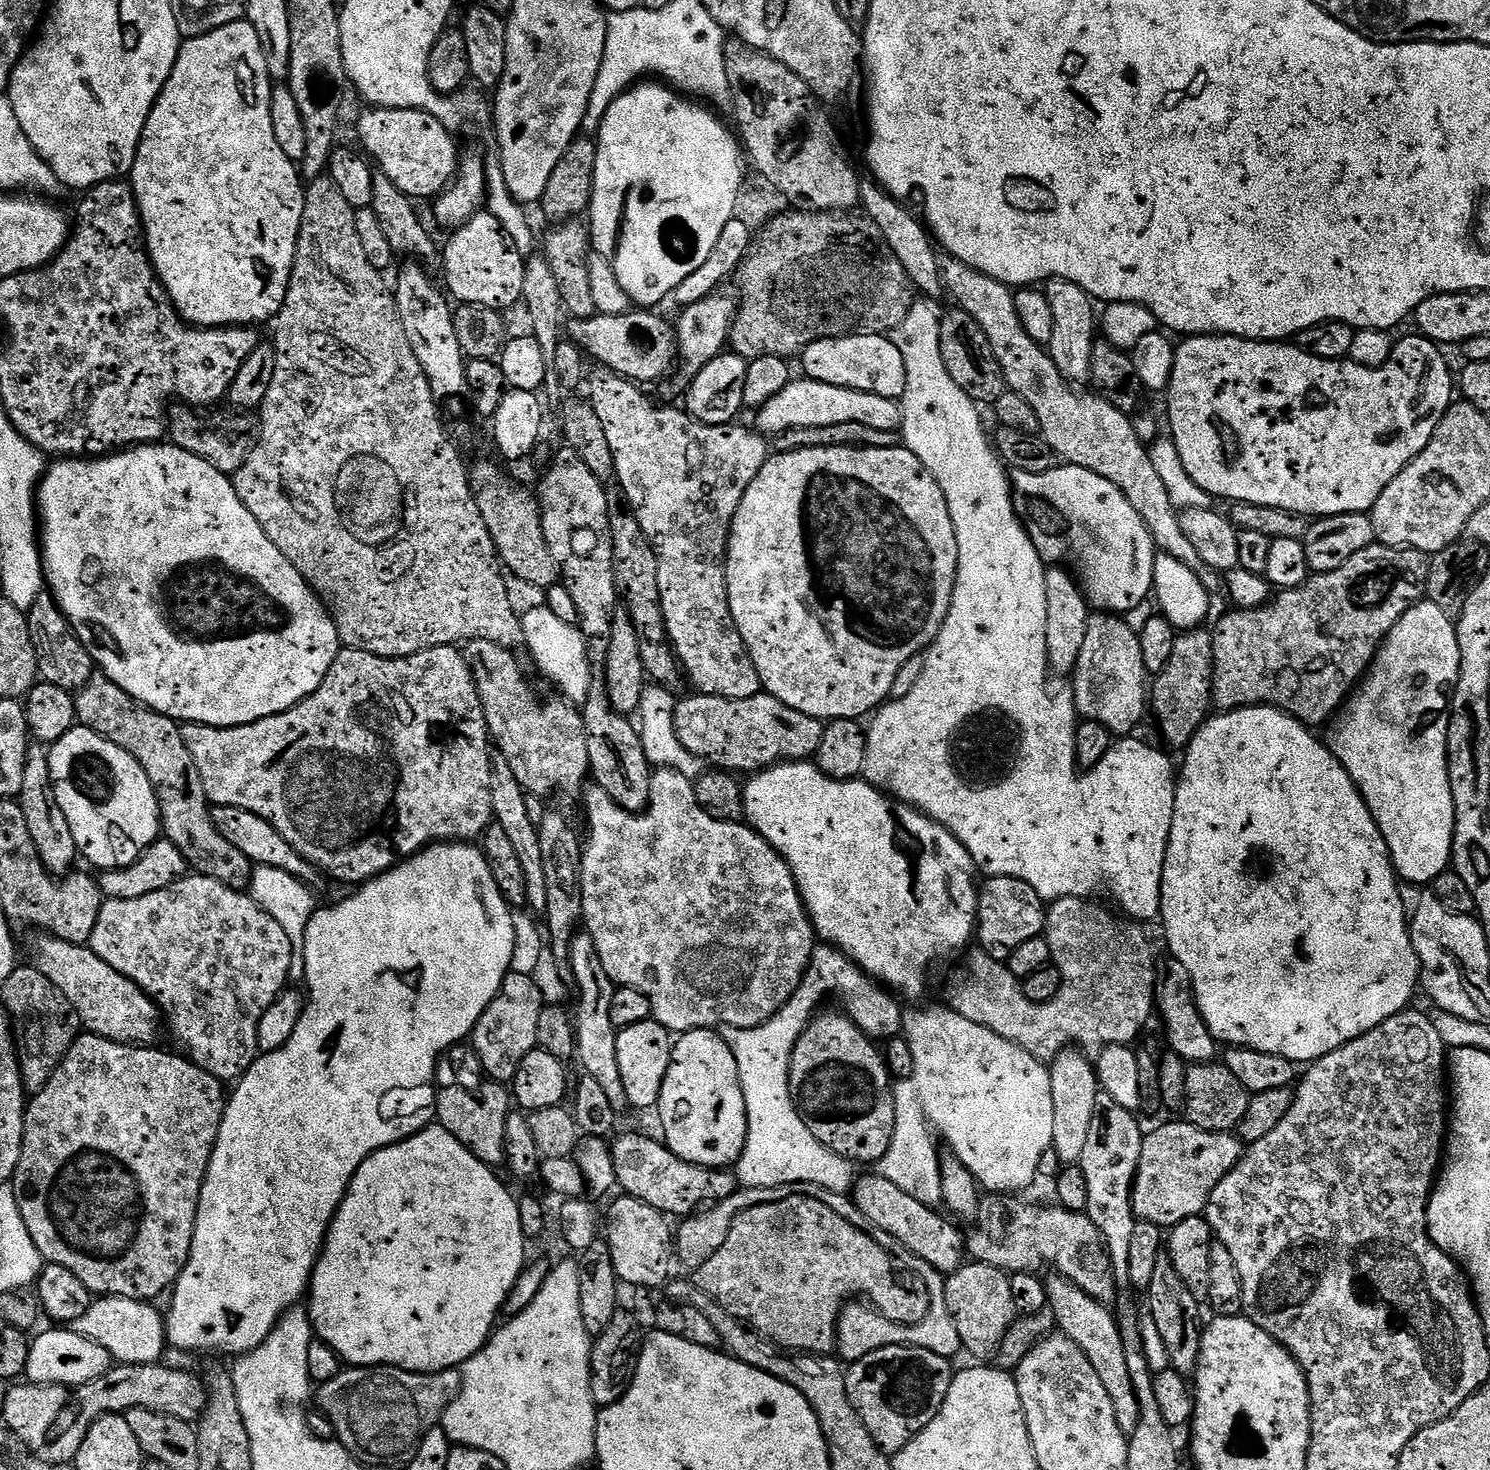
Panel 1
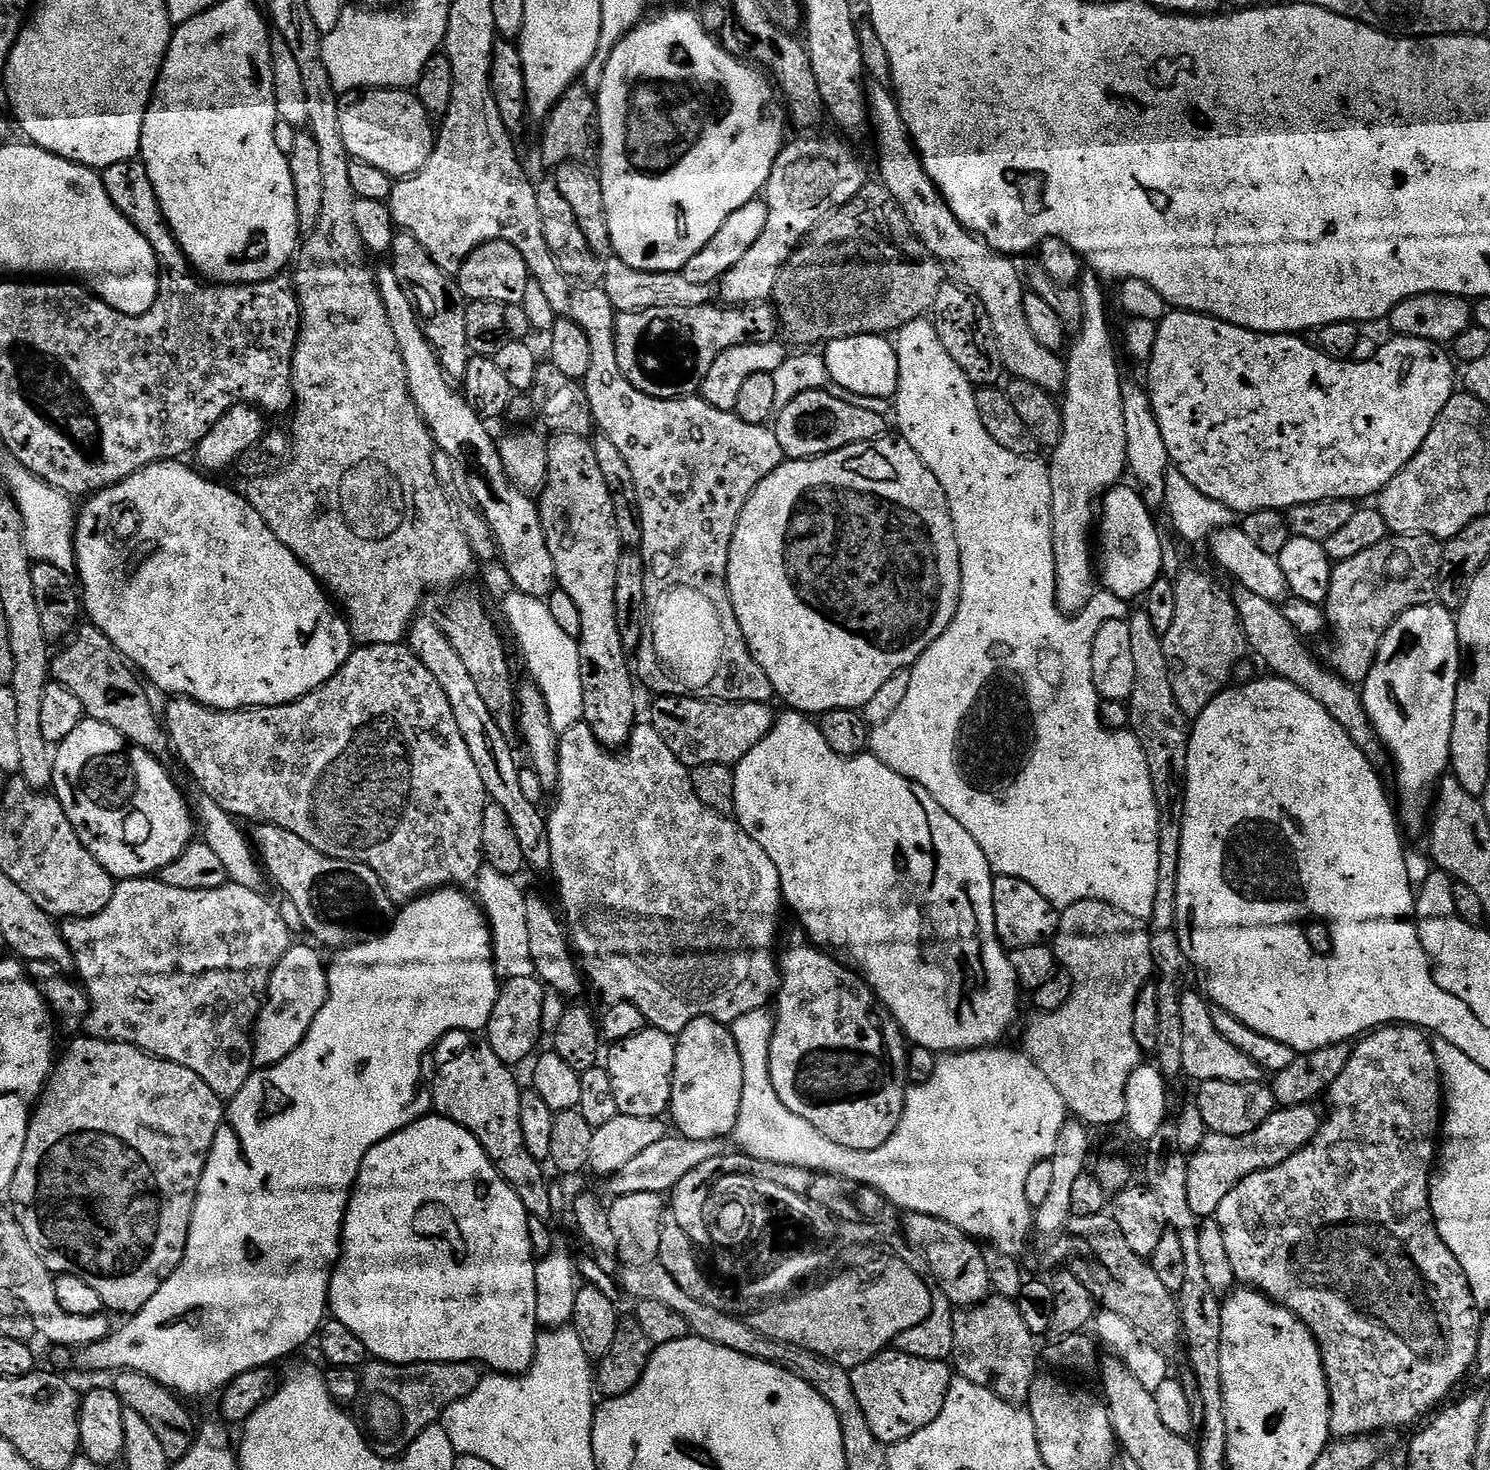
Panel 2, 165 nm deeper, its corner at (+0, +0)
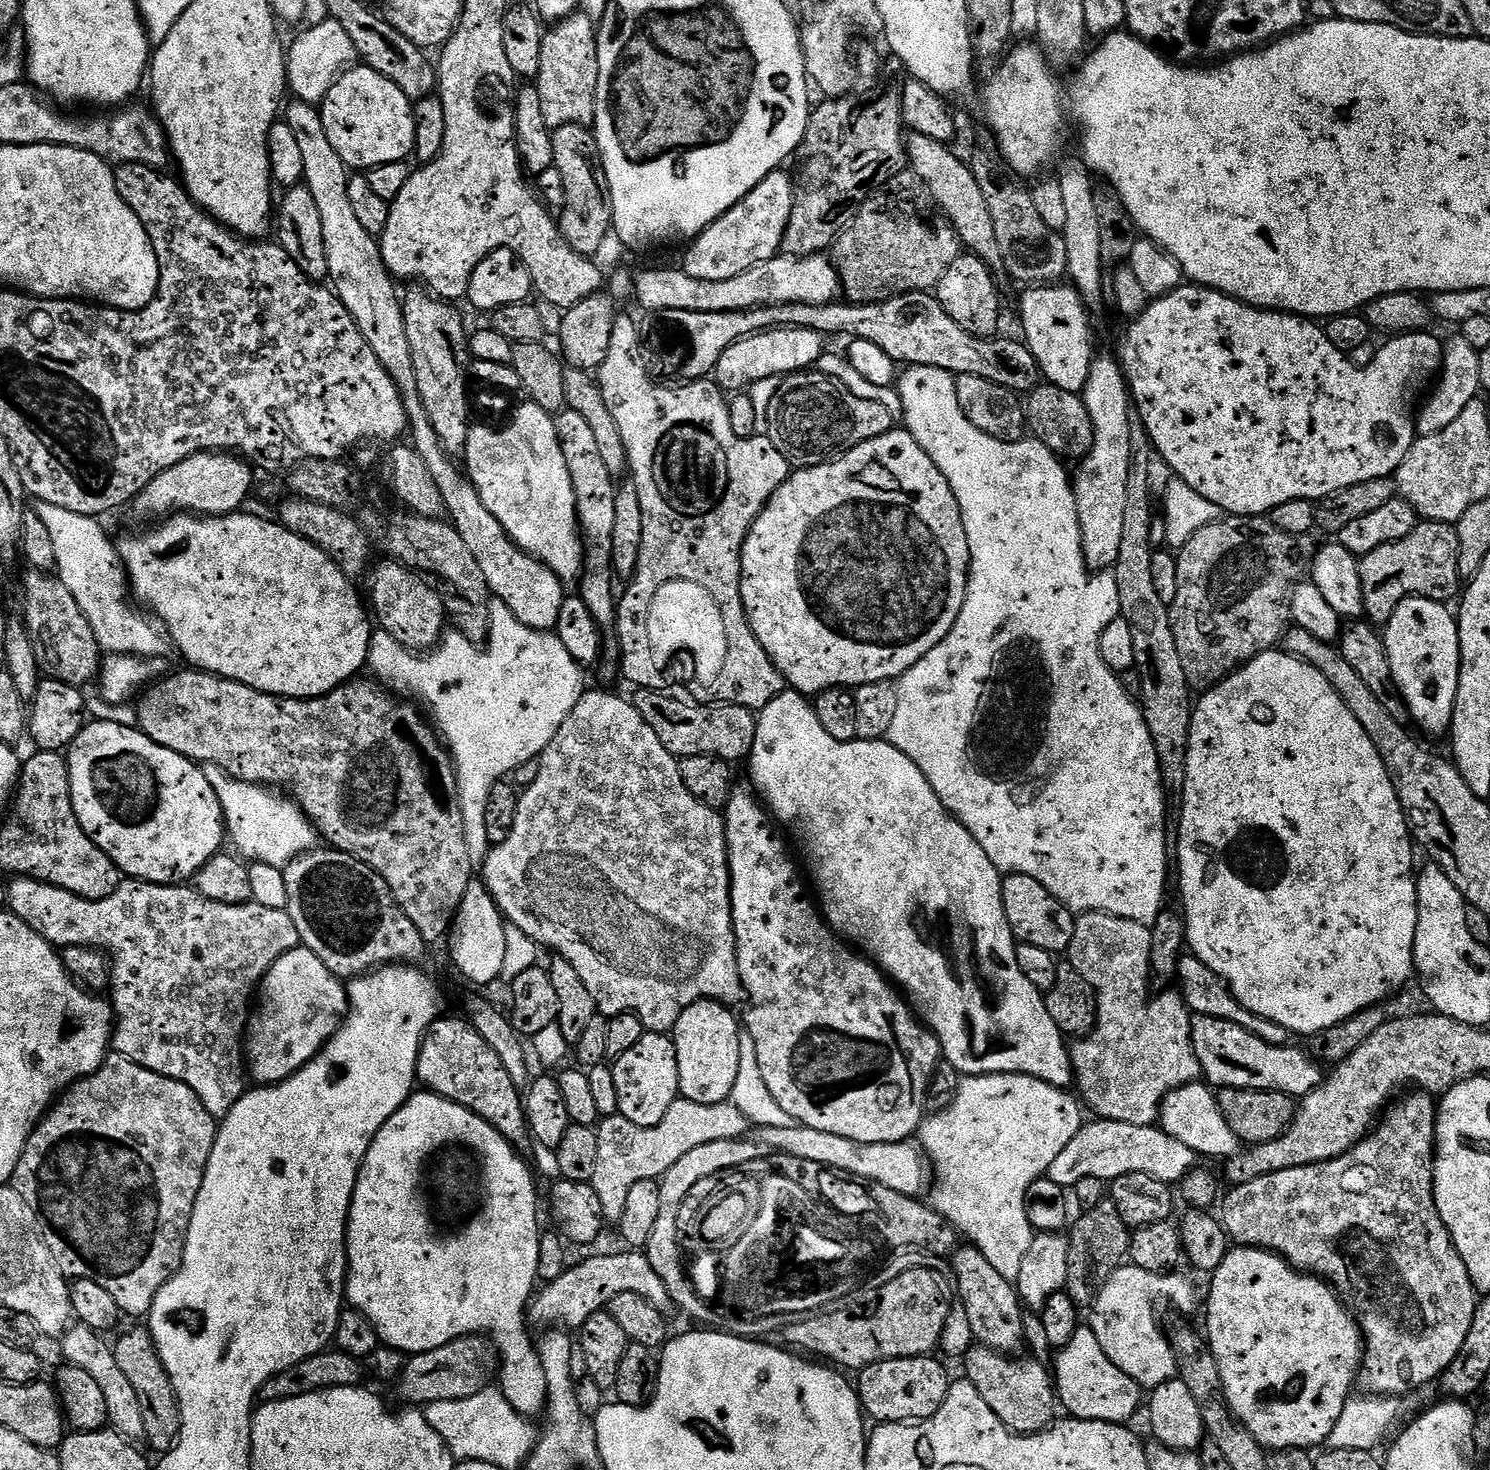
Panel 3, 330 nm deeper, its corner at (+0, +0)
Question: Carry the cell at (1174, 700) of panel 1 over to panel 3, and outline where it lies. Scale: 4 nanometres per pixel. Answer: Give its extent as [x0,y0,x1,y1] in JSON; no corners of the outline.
[1168,515,1317,690]

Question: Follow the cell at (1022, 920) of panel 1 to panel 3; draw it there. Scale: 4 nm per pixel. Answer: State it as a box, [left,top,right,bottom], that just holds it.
[1000,872,1076,954]

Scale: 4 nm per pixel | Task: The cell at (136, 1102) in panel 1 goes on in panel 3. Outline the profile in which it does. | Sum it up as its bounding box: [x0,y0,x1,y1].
[14,1056,217,1317]

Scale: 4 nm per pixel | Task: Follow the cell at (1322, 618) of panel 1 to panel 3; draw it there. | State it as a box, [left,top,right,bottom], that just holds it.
[1359,520,1462,626]

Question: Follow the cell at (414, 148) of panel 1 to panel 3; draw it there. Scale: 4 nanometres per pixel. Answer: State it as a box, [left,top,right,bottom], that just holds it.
[319,66,416,170]

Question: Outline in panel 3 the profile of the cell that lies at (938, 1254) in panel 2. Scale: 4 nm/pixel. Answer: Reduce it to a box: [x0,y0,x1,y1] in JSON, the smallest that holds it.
[951,1246,1024,1354]

